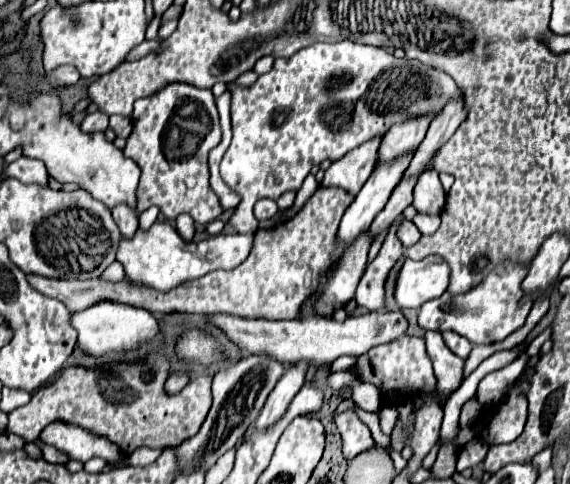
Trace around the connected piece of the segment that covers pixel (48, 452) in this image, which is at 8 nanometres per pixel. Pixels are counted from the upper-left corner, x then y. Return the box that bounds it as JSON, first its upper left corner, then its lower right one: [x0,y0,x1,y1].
[34,438,70,464]

